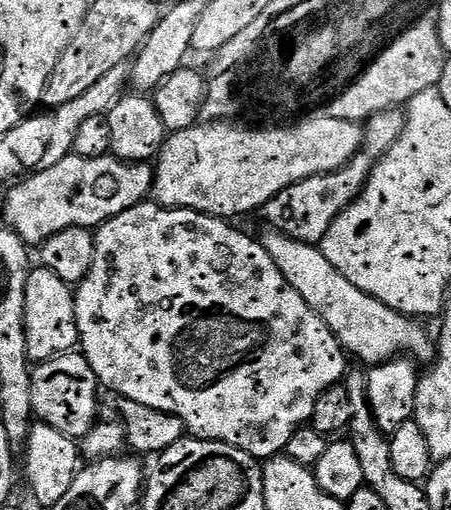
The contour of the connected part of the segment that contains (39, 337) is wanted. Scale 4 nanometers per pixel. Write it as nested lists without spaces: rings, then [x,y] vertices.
[[[43,266],[32,269],[27,278],[25,295],[25,333],[30,361],[53,360],[78,347],[81,335],[75,322],[74,289],[59,274]]]

